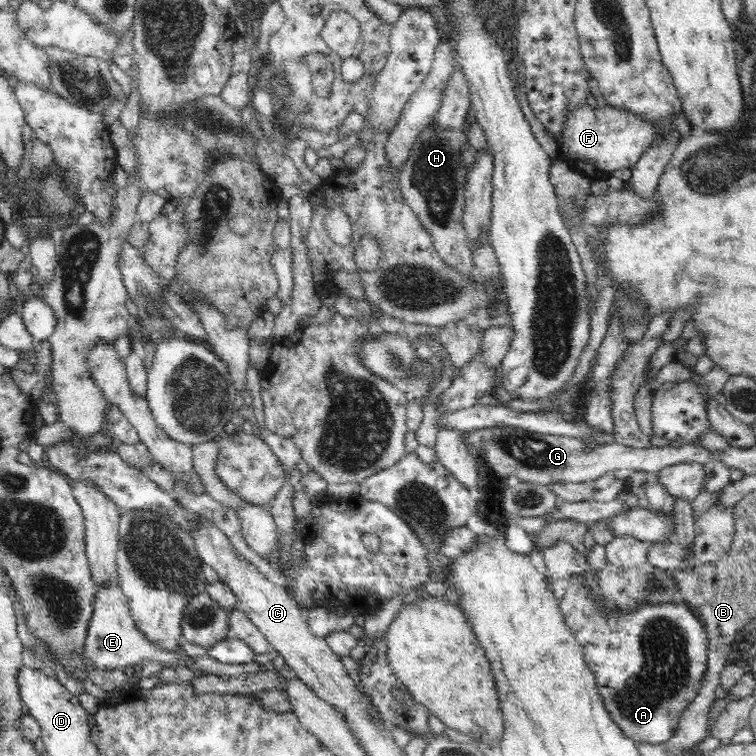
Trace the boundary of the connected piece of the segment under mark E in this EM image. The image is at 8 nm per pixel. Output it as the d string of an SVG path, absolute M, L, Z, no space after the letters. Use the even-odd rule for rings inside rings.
M118 578L112 579L109 583L104 583L97 594L95 595L94 610L92 618L88 626L88 637L86 638L85 649L84 649L84 659L86 662L80 666L80 668L89 667L102 667L103 669L125 669L128 666L133 666L139 668L142 660L150 659L156 662L164 663L164 667L178 668L178 667L188 667L193 672L198 671L201 674L210 675L240 675L247 677L250 673L257 673L258 671L263 671L264 669L274 669L272 664L260 665L256 661L252 661L246 664L224 664L223 662L218 662L214 660L211 656L203 655L198 657L184 658L178 651L170 652L169 650L160 649L156 647L153 643L150 643L146 637L137 629L136 623L133 621L133 616L129 607L128 597L124 594L124 591L120 588L120 583L118 583Z

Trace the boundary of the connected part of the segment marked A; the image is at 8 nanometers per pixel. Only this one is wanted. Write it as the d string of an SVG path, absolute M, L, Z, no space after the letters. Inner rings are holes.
M572 575L565 595L559 602L565 623L571 628L584 655L588 668L594 673L597 687L612 720L635 743L660 744L670 740L678 728L684 710L698 696L702 678L708 666L709 641L705 624L688 603L644 603L637 609L621 613L606 613L602 599L590 593L581 575Z

